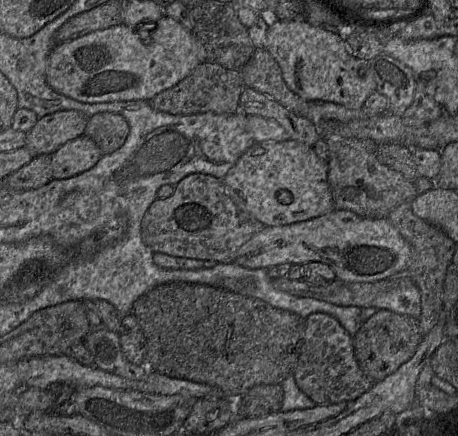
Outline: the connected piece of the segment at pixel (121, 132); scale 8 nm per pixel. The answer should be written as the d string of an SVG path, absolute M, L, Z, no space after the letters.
M99 112L90 117L84 135L91 138L102 154L110 154L119 149L129 134L125 118L114 112Z

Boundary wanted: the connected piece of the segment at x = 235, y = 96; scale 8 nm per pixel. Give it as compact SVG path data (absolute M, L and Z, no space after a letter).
M205 61L179 83L157 94L149 103L158 111L174 115L205 112L231 114L239 111L239 98L243 88L239 70L227 69L217 63Z

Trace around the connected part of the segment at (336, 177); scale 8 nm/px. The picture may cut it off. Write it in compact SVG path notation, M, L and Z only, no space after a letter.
M338 134L323 135L321 139L327 144L328 183L336 210L349 210L365 218L388 218L395 207L418 195L415 180L405 178L379 161L379 143Z

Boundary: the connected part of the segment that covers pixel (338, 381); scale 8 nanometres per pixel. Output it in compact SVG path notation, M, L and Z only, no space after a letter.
M312 313L305 319L302 348L293 376L300 390L317 405L355 400L373 385L355 358L352 337L337 319L326 313Z

